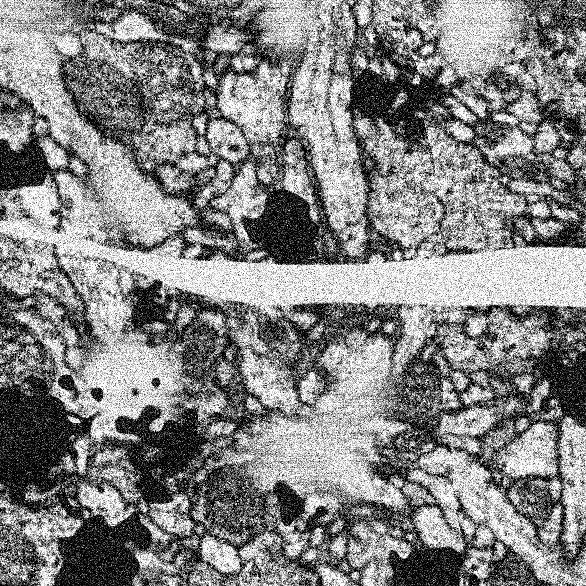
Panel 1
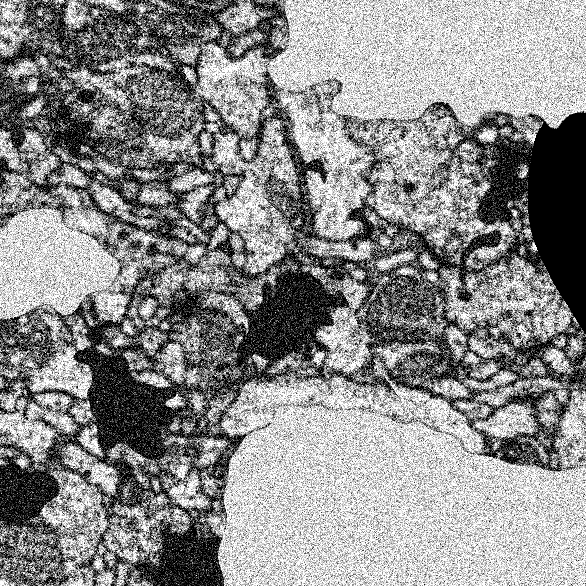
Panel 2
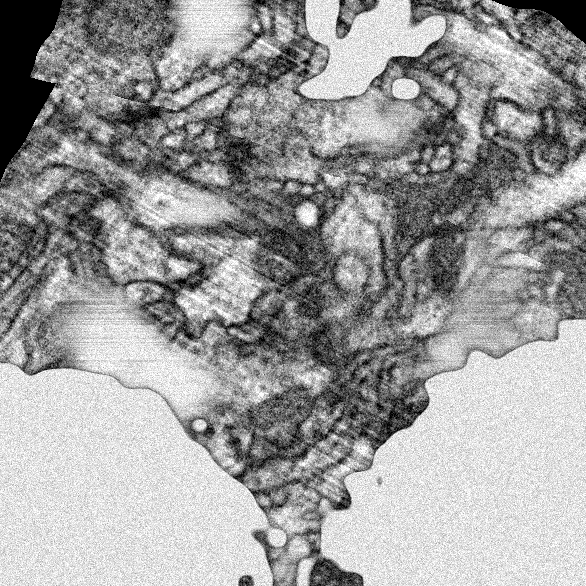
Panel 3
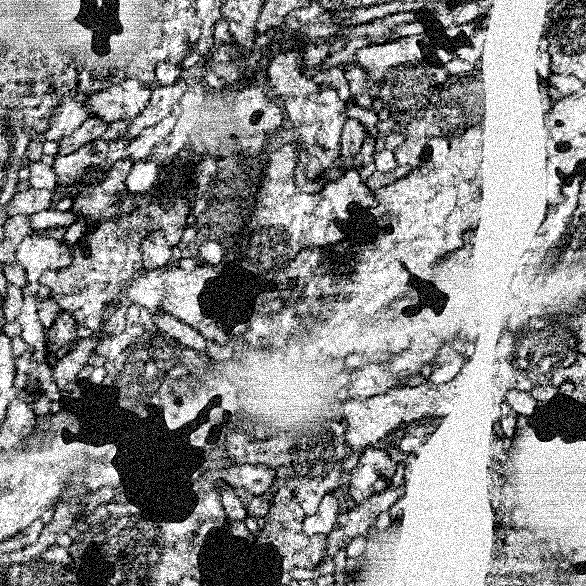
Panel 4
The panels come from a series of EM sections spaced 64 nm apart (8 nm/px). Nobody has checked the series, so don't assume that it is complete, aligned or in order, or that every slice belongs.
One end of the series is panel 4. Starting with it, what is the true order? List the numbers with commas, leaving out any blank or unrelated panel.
4, 3, 1, 2

